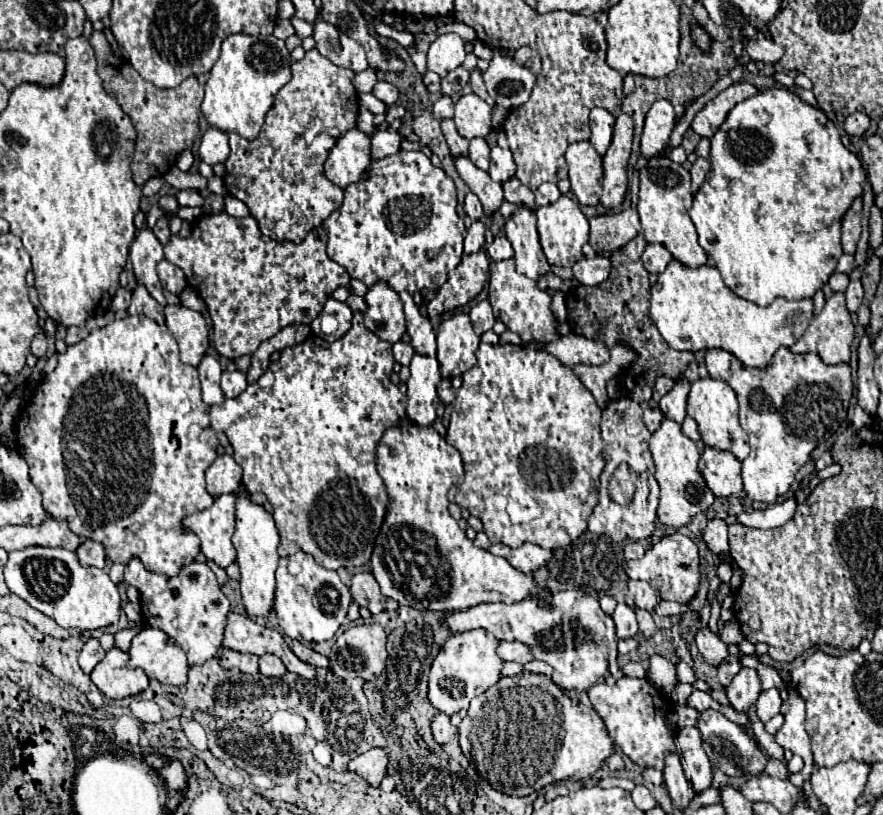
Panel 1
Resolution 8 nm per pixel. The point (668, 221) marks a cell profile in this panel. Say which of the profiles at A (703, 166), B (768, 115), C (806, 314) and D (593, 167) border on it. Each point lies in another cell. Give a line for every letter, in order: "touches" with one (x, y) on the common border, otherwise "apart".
A: touches (690, 183)
B: touches (695, 227)
C: touches (687, 265)
D: apart

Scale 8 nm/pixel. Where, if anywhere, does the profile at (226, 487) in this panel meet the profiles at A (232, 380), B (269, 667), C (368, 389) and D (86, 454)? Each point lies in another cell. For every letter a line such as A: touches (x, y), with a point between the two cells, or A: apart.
A: apart
B: apart
C: touches (241, 469)
D: touches (205, 480)

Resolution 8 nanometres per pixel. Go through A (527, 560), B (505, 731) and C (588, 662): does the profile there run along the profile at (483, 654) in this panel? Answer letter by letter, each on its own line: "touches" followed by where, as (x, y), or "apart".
A: apart
B: touches (483, 692)
C: touches (479, 628)

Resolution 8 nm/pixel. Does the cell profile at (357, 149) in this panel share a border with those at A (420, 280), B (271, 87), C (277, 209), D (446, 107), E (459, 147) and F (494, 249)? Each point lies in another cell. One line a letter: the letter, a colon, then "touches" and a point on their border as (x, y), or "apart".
A: touches (363, 178)
B: apart
C: touches (327, 158)
D: apart
E: apart
F: apart

